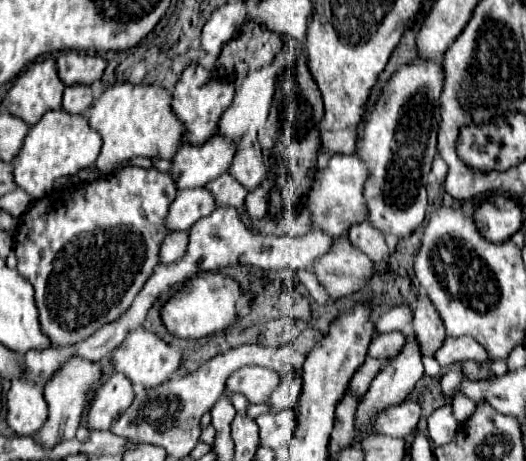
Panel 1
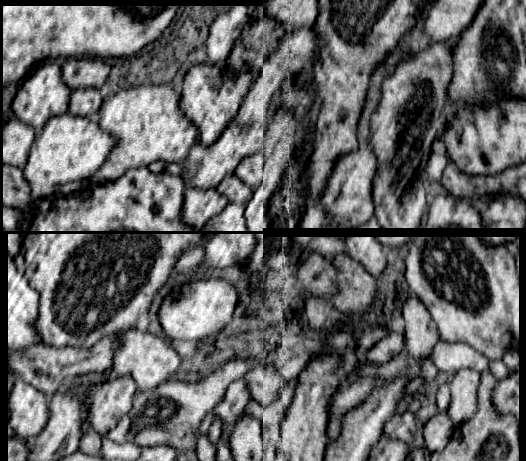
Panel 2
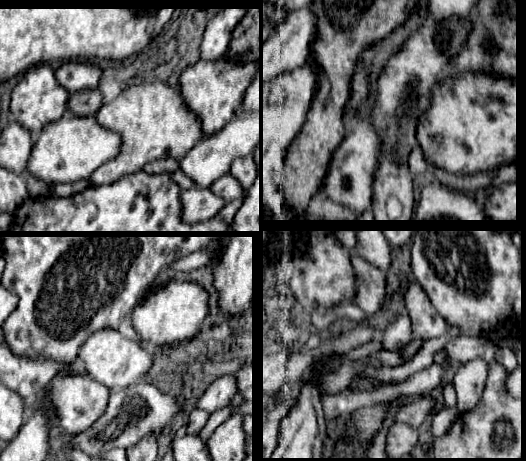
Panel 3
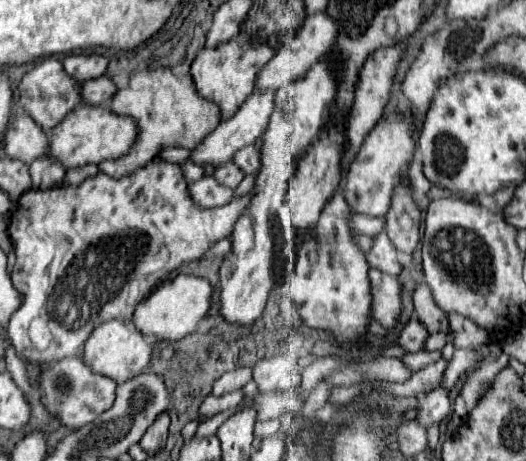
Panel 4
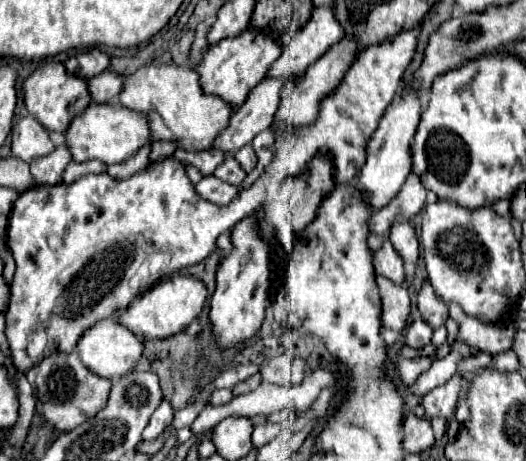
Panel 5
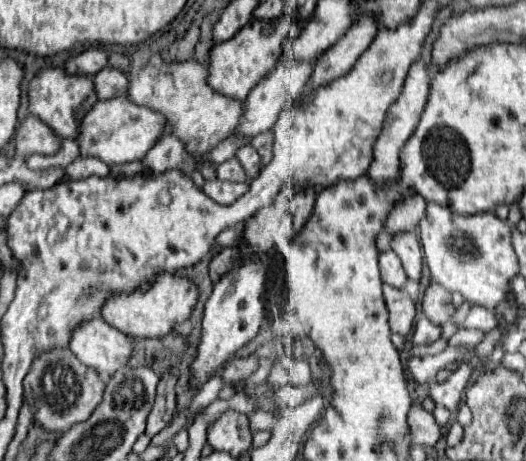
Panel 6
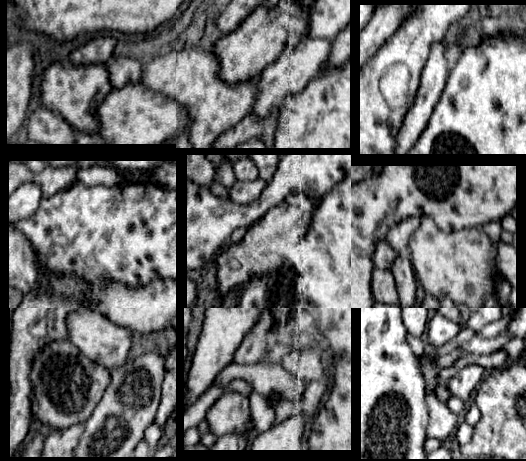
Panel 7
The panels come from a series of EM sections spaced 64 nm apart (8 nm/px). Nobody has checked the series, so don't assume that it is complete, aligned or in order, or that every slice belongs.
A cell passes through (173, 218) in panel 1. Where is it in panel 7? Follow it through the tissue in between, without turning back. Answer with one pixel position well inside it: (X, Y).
(243, 192)

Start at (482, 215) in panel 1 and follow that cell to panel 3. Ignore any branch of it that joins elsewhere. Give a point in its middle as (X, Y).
(508, 203)

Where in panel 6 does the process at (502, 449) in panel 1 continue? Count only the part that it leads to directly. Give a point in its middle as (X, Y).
(506, 413)

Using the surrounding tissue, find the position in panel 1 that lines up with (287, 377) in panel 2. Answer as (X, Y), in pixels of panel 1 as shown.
(295, 371)

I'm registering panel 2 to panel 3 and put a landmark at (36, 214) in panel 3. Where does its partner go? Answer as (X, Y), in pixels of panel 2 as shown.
(44, 211)

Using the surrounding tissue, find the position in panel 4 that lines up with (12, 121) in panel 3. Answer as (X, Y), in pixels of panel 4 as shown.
(17, 112)

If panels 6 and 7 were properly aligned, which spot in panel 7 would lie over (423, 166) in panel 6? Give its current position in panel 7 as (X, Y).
(412, 178)

